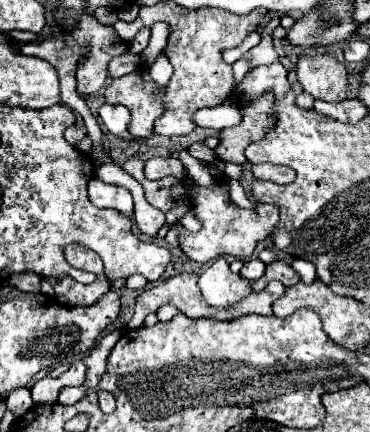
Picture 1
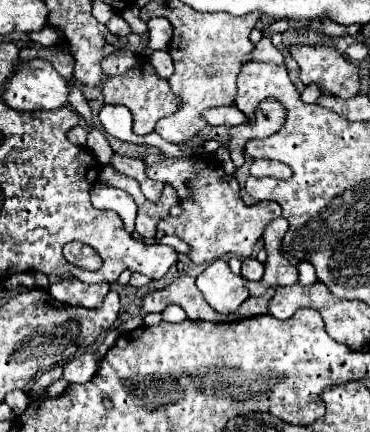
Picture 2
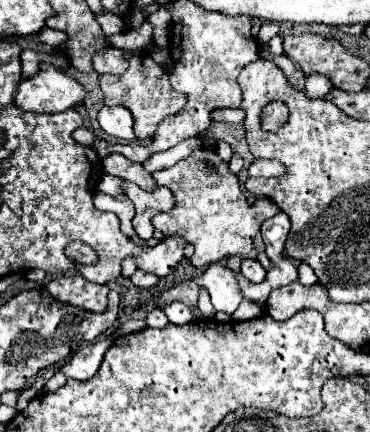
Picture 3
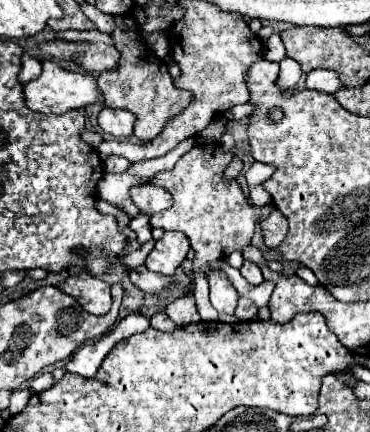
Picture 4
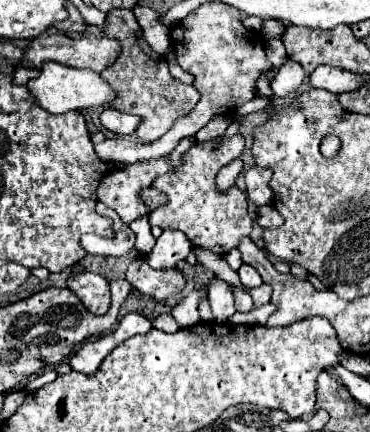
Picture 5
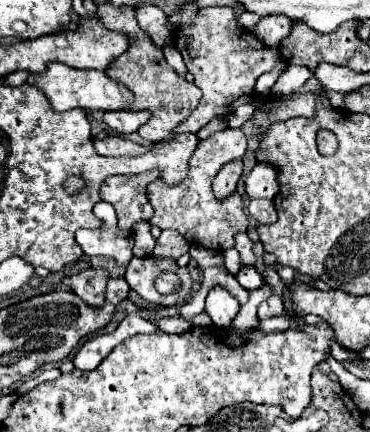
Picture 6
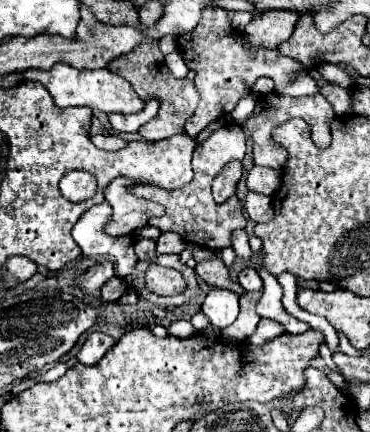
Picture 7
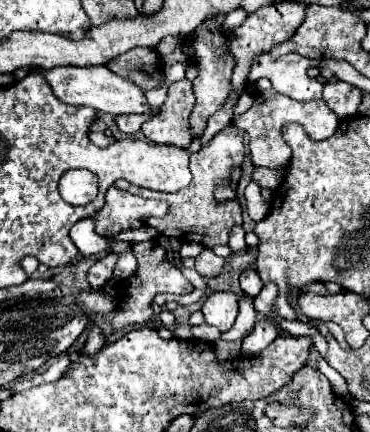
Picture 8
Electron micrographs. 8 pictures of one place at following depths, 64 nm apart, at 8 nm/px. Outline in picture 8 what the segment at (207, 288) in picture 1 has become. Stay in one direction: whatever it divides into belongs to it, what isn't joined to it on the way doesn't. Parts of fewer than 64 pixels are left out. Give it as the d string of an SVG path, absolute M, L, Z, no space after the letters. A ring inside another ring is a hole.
M214 292L202 304L206 324L216 326L220 332L228 332L238 314L238 298L232 292Z

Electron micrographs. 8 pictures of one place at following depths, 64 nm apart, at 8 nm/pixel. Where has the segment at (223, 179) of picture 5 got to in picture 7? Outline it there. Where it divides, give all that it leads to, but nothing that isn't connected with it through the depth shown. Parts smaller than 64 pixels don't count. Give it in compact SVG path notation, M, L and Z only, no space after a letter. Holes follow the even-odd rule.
M230 162L212 182L212 194L216 204L226 202L230 196L236 194L236 184L242 176L242 164L240 162Z

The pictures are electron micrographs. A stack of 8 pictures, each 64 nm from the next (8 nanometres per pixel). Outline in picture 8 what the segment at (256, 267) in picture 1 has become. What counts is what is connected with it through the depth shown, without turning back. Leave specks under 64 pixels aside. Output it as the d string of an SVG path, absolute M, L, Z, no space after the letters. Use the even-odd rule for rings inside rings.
M246 268L242 274L240 274L240 288L244 290L246 296L258 296L260 290L262 290L262 280L260 276L256 274L254 268Z

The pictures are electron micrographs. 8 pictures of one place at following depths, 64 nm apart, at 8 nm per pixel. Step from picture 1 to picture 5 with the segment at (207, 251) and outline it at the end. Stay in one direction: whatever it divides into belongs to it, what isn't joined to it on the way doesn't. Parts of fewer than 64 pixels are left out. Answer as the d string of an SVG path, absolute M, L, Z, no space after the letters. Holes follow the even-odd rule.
M234 134L232 138L220 136L208 142L196 142L184 154L184 162L176 172L162 174L152 182L152 188L162 192L168 198L168 202L150 212L148 216L150 224L160 226L162 230L166 228L180 230L188 236L194 248L206 248L220 256L236 248L240 244L240 238L248 236L252 230L252 218L248 214L246 194L238 188L218 192L214 178L224 164L232 162L234 158L240 158L242 152L244 152L244 138L240 134Z

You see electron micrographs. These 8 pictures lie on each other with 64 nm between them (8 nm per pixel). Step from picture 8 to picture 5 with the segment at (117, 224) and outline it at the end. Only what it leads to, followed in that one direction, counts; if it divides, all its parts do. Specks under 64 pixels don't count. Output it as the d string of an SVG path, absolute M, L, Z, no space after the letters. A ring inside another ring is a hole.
M164 158L130 164L122 170L108 172L98 186L98 200L112 206L124 224L150 214L150 208L142 202L140 192L152 184L160 174L168 172L168 162Z

